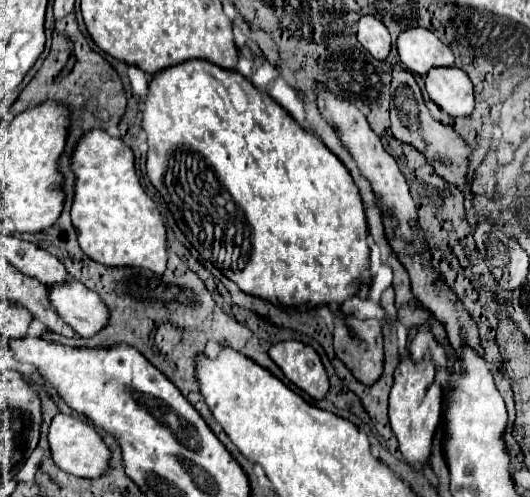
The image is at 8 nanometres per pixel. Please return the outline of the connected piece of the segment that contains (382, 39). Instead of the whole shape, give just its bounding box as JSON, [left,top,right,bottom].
[357,16,391,60]

